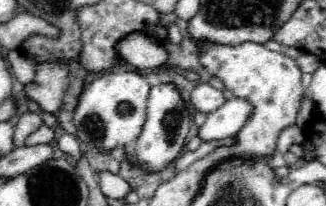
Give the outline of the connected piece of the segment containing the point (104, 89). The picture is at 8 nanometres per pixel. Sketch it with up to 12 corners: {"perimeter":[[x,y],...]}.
{"perimeter":[[112,71],[84,87],[78,139],[98,151],[134,143],[150,83]]}

